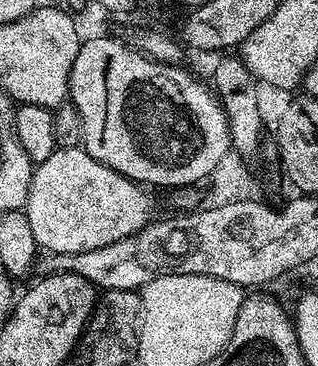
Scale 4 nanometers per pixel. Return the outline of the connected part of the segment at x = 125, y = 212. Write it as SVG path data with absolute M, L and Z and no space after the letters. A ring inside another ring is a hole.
M84 147L58 148L34 167L33 181L23 211L27 222L31 222L35 242L46 253L99 250L99 246L111 246L111 242L119 242L119 238L127 238L143 230L154 219L153 200L145 192L148 191L137 181L129 180L123 174L103 166L103 162L91 158Z

